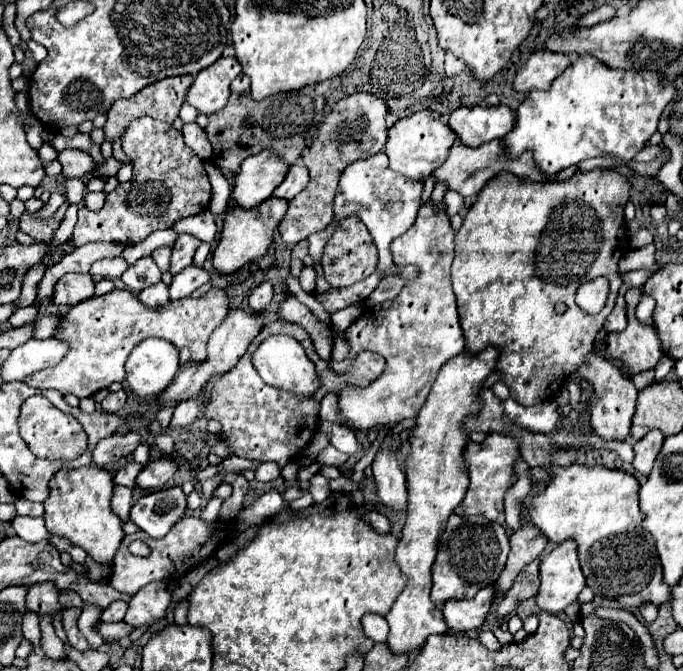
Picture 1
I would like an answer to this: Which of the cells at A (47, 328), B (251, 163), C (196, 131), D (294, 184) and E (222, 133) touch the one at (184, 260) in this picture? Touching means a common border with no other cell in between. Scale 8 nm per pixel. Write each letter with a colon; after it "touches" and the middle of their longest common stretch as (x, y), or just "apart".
A: apart
B: apart
C: apart
D: apart
E: apart

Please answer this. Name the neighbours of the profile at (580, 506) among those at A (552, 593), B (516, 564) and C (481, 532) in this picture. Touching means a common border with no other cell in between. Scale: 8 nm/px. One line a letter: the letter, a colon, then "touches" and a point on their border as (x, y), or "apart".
A: touches (577, 556)
B: touches (537, 528)
C: apart

